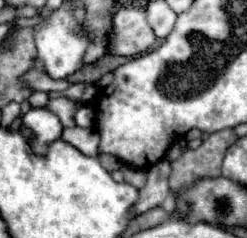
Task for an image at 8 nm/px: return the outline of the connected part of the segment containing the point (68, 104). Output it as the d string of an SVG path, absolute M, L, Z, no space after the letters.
M54 98L54 100L48 102L46 108L54 110L54 114L60 116L62 126L72 126L72 124L74 124L72 112L74 112L76 106L78 106L78 102L72 102L72 100L68 100L68 98Z

